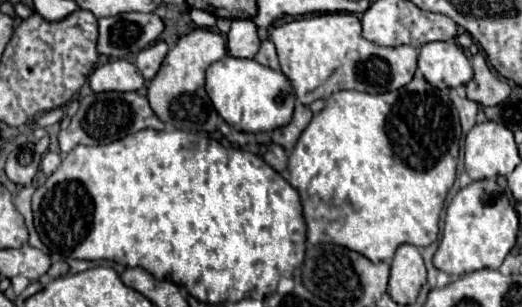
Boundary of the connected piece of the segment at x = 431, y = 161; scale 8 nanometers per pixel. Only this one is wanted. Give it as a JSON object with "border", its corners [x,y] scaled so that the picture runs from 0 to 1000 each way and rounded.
{"border":[[[803,231],[795,238],[787,270],[780,270],[772,290],[761,290],[761,296],[726,303],[726,309],[688,303],[688,296],[646,296],[646,303],[638,303],[626,322],[623,355],[615,368],[600,375],[596,401],[577,433],[565,485],[554,505],[554,596],[569,616],[573,642],[577,642],[580,707],[584,707],[584,733],[588,733],[588,785],[596,798],[607,798],[607,792],[653,798],[653,805],[665,805],[672,818],[692,824],[695,837],[703,837],[715,857],[749,850],[761,805],[772,798],[772,792],[784,792],[784,798],[795,798],[795,805],[826,798],[837,779],[837,759],[841,759],[841,739],[837,739],[841,694],[845,694],[852,642],[856,642],[856,629],[860,629],[860,616],[872,590],[872,544],[875,544],[875,505],[879,505],[879,440],[883,440],[883,407],[879,407],[875,355],[868,349],[868,336],[852,336],[845,322],[841,290],[822,277]]]}

